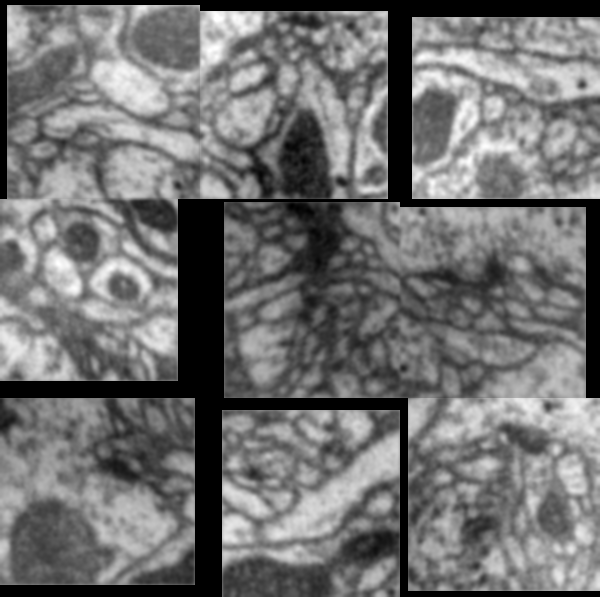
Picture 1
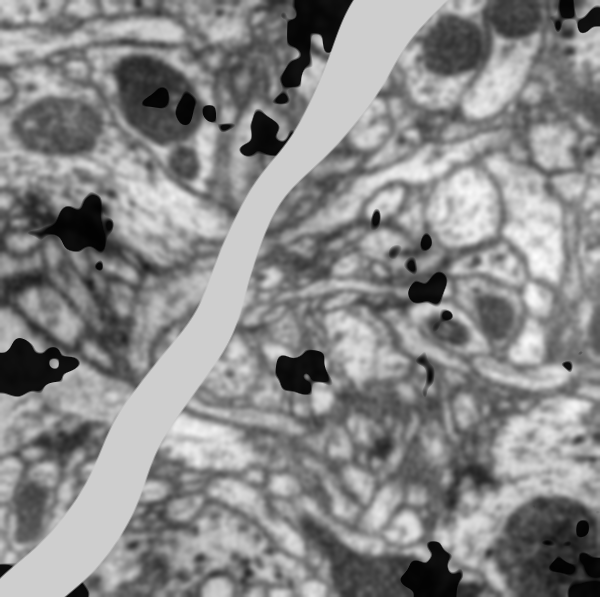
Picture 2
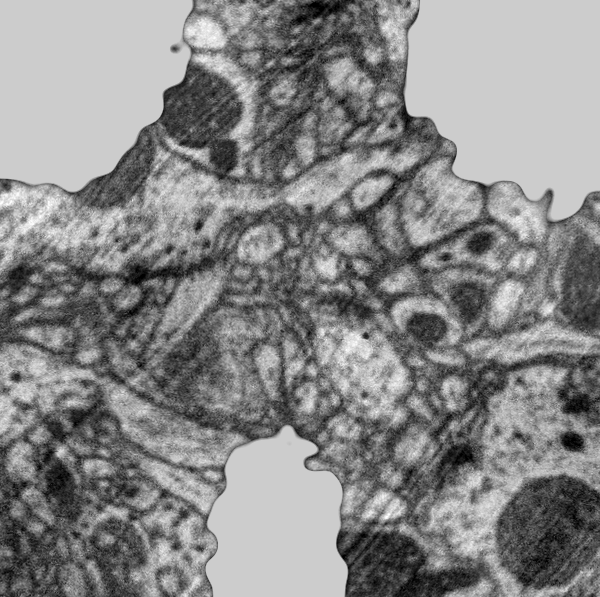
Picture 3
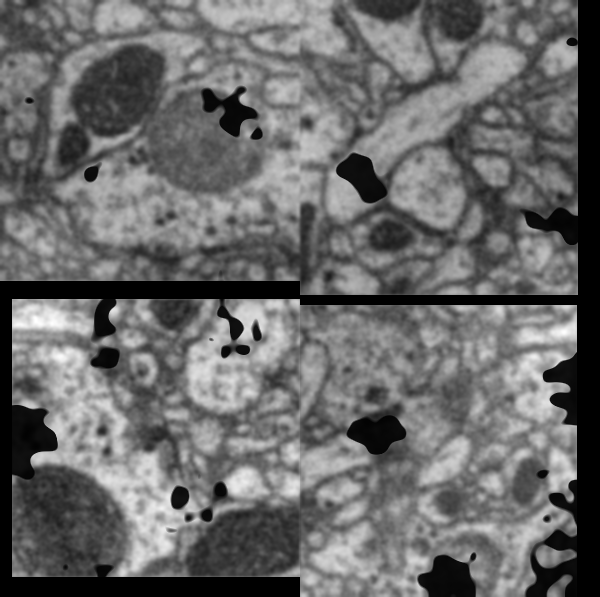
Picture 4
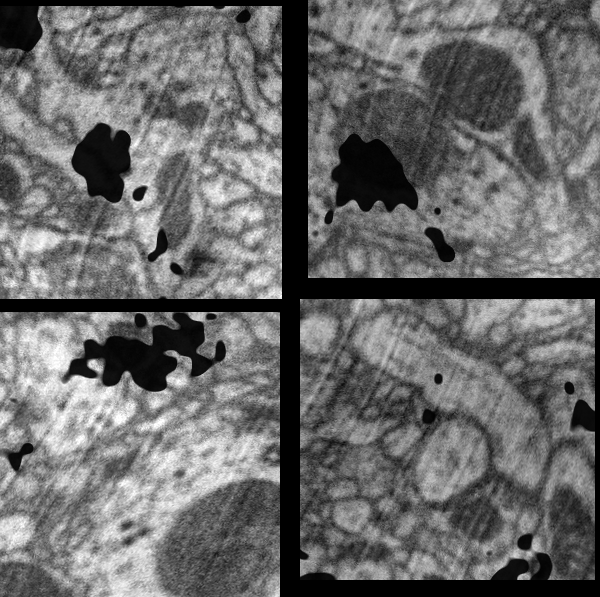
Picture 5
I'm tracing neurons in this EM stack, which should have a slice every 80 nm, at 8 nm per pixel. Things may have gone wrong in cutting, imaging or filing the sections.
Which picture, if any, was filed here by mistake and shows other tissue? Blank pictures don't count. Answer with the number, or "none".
none

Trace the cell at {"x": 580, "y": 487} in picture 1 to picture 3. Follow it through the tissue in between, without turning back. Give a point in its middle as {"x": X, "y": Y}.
{"x": 19, "y": 461}

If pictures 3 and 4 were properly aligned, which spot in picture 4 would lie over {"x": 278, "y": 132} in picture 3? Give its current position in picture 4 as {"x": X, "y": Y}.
{"x": 30, "y": 114}

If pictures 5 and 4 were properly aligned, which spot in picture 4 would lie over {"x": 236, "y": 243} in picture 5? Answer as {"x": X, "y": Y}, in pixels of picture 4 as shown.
{"x": 334, "y": 543}

